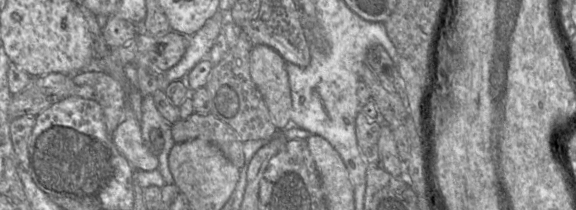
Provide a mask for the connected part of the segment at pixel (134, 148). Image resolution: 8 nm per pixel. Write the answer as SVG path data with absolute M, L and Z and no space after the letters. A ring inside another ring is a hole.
M126 106L111 139L134 170L153 171L158 168L159 160L144 146L140 122L129 107Z

